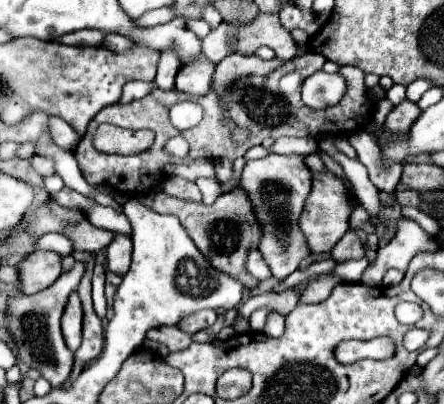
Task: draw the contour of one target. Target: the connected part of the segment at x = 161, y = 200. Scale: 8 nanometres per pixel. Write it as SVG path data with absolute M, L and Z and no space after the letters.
M242 189L236 193L224 193L210 207L200 205L200 203L192 203L192 201L184 201L184 199L176 199L176 197L164 195L164 191L160 191L152 203L152 211L176 215L180 219L180 223L184 225L186 233L190 235L190 239L196 243L198 251L212 263L212 267L232 275L234 279L238 279L240 283L244 283L248 287L258 285L258 279L254 279L246 271L246 257L248 257L250 247L258 247L262 231L260 231L260 225L254 217L252 205Z

